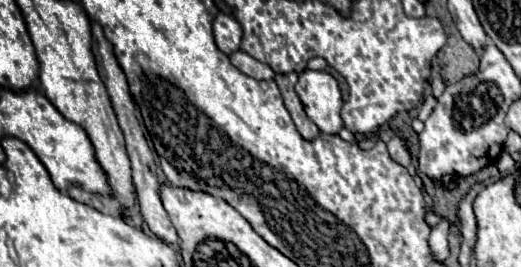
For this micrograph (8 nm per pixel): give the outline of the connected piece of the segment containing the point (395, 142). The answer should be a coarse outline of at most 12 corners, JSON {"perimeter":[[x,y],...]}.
{"perimeter":[[402,133],[386,143],[392,161],[408,167],[410,155],[406,151]]}

